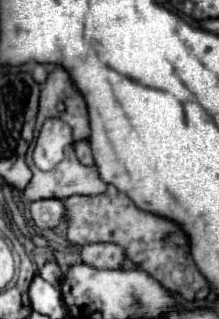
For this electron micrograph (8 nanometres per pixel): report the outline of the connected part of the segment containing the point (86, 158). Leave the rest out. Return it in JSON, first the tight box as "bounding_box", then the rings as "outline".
{"bounding_box":[72,140,94,166],"outline":[[[74,140],[72,142],[74,150],[76,150],[76,156],[82,164],[88,164],[88,166],[94,166],[94,158],[92,158],[92,150],[90,150],[90,144],[88,140]]]}

